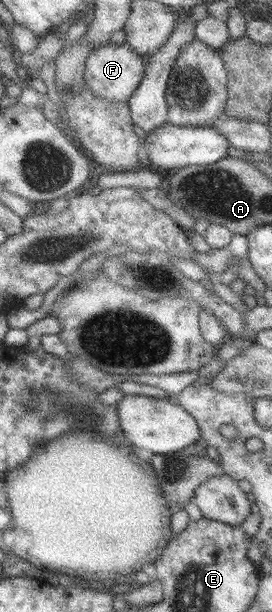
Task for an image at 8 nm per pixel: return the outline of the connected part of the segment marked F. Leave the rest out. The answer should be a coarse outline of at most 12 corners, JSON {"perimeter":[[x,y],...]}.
{"perimeter":[[126,42],[95,49],[85,82],[97,98],[125,103],[146,75]]}

